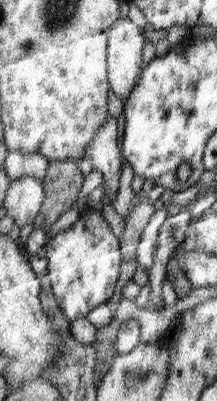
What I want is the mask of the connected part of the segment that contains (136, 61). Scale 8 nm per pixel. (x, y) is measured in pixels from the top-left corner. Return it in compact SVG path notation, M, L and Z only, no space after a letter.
M122 18L109 29L107 43L107 72L109 87L114 95L125 101L136 86L142 65L144 35L130 18Z

